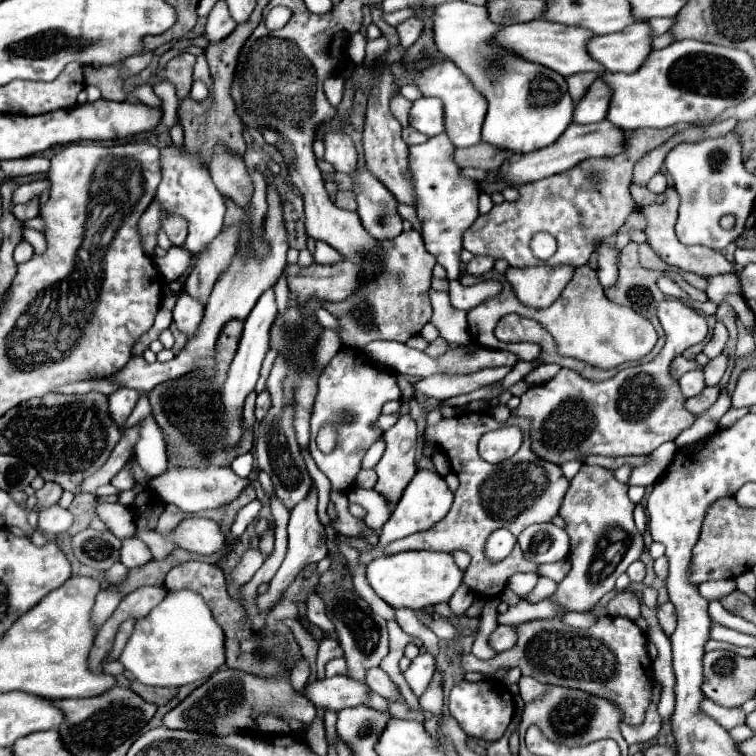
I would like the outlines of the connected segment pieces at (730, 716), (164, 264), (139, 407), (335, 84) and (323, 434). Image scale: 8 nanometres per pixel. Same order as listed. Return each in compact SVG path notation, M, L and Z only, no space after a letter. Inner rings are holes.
M707 697L701 701L701 711L705 711L705 715L709 715L711 719L719 721L719 725L725 727L727 731L733 729L733 727L737 727L737 725L743 725L743 723L745 723L745 717L747 717L747 715L741 711L741 707L733 707L733 709L721 707L721 705L713 703L713 701L707 699Z
M171 247L165 257L155 259L155 265L159 273L165 277L165 281L177 281L189 267L191 267L193 255L185 247Z
M141 395L141 399L139 399L139 403L135 405L135 409L133 409L133 413L127 417L127 423L125 425L121 425L121 431L125 431L127 427L131 427L131 425L135 425L141 417L145 417L145 415L149 415L151 413L151 407L149 407L149 399L147 399L147 395Z
M337 77L327 79L325 81L325 95L327 95L329 103L333 107L337 107L339 101L341 101L341 95L343 95L343 79L337 79Z
M325 425L319 435L317 435L317 445L323 453L329 453L333 447L335 447L335 427L333 425Z

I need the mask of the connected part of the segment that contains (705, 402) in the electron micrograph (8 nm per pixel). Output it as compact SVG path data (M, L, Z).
M713 385L713 387L707 387L701 395L697 395L697 397L691 397L691 399L687 399L685 401L685 405L687 405L687 409L691 411L691 413L695 413L695 415L699 415L699 413L703 413L703 411L707 411L715 401L717 401L717 395L719 395L721 391L719 391L719 387L717 385Z

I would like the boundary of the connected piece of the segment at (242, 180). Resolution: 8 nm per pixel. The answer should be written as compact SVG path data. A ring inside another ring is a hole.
M219 147L209 171L213 183L225 197L231 197L239 207L247 207L253 195L253 181L241 157L231 155Z

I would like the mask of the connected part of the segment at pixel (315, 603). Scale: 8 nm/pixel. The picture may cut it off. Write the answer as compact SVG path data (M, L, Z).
M311 593L305 603L307 603L307 619L309 619L313 625L317 625L317 627L323 629L323 631L333 631L333 629L335 629L333 623L329 621L327 613L325 613L325 603L321 601L319 595Z

